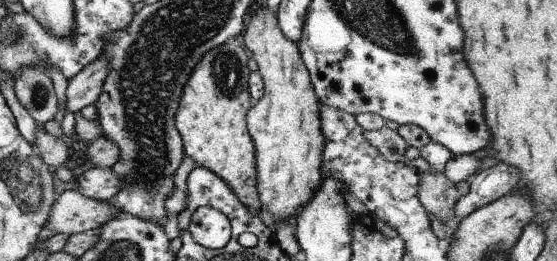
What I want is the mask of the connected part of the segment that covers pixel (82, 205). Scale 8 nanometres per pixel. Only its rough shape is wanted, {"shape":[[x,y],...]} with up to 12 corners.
{"shape":[[66,190],[45,226],[72,236],[124,214],[112,203]]}

